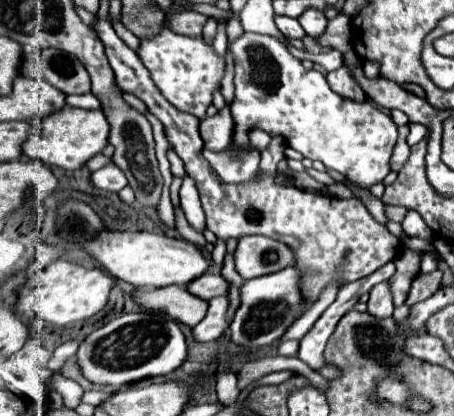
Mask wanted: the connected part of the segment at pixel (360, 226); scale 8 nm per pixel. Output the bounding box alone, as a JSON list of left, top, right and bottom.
[93,18,401,314]

